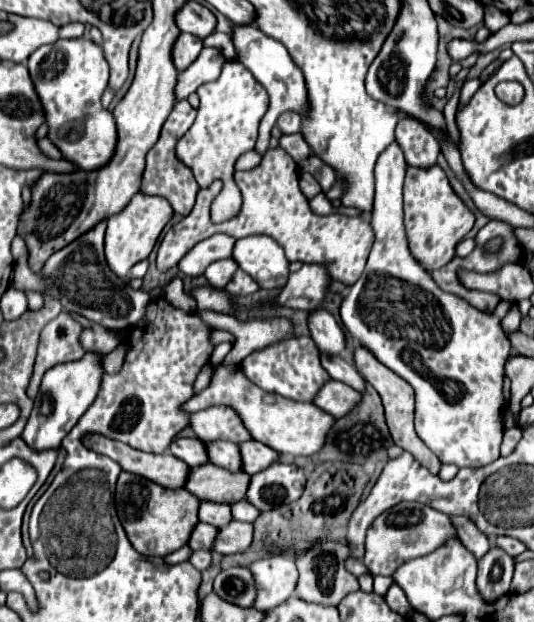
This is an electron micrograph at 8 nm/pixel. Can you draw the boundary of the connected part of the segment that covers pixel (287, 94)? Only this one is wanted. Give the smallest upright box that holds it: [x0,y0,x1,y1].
[232,25,308,153]

